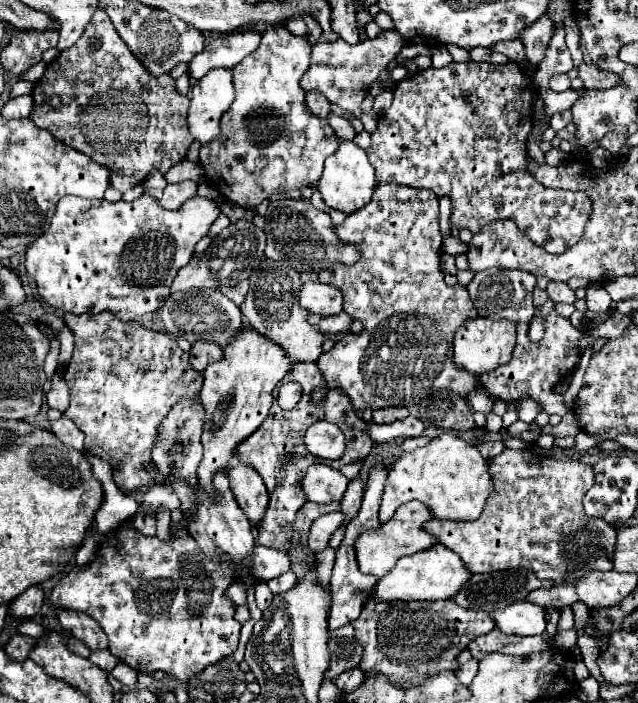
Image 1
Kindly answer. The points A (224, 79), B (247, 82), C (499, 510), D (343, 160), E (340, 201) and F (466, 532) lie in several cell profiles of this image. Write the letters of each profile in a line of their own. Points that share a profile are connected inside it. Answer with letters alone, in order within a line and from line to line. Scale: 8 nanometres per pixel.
A
B
C F
D E

